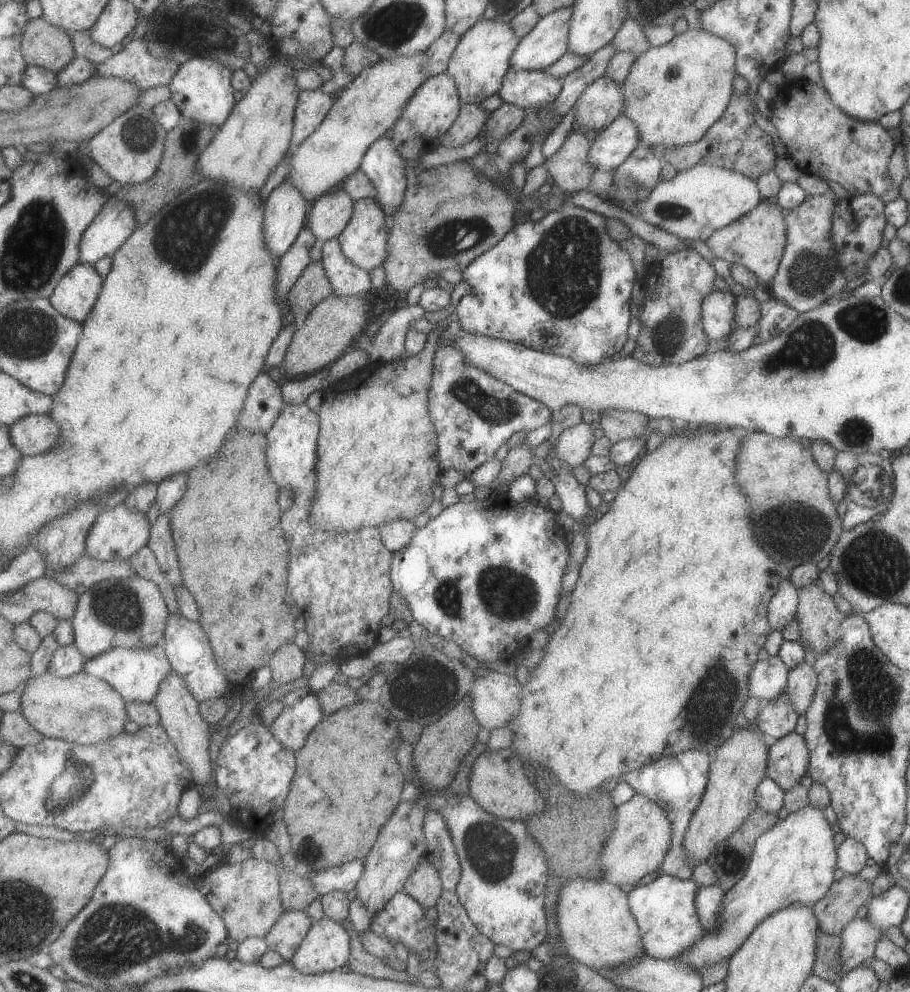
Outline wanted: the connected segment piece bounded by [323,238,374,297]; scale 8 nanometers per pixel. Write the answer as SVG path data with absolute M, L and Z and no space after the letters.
M339 238L330 240L323 250L323 262L335 289L340 297L368 296L372 286L370 272L357 266L343 252Z

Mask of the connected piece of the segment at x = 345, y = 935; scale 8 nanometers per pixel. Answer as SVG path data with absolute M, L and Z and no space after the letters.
M329 917L316 921L310 935L306 938L301 950L294 958L293 964L301 972L308 975L343 970L353 958L353 941L353 934L346 929L342 921L334 921Z

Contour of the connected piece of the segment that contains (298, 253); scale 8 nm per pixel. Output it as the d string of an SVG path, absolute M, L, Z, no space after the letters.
M308 226L292 250L281 258L277 290L283 301L289 302L288 296L304 276L308 266L312 264L312 248L316 246L318 240Z

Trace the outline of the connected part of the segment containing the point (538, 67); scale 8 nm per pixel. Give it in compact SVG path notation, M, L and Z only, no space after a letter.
M569 7L542 18L538 27L519 44L511 61L512 69L544 71L569 54L573 15L573 7Z

